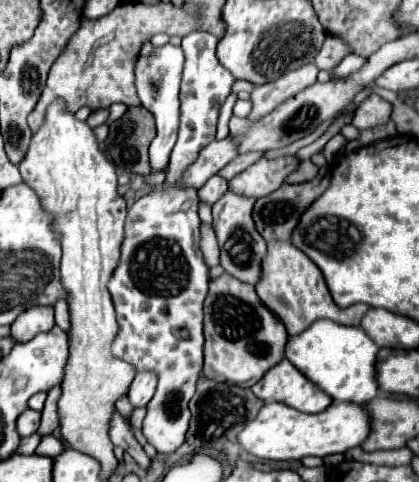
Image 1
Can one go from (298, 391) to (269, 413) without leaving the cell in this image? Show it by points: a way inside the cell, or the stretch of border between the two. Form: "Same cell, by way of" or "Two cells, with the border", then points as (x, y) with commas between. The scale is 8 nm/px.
Two cells, with the border (265, 403), (282, 403), (290, 406), (290, 408), (294, 408), (298, 412), (319, 414), (326, 410), (328, 406), (331, 406), (333, 402)

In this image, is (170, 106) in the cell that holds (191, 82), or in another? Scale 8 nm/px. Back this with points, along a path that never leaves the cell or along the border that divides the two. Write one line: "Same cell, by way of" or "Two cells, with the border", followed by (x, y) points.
Two cells, with the border (166, 170), (172, 150), (178, 139), (181, 118), (180, 90), (185, 64), (184, 51), (181, 46)

